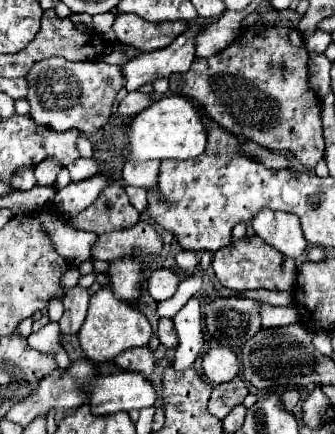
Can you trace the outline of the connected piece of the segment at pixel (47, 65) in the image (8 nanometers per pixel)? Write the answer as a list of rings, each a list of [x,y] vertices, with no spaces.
[[[50,57],[46,61],[36,63],[28,71],[26,81],[30,87],[26,99],[30,103],[32,119],[38,125],[56,131],[80,129],[82,133],[88,135],[92,135],[102,125],[106,125],[116,93],[124,87],[124,77],[118,65],[110,65],[102,61],[70,63],[62,57]]]

